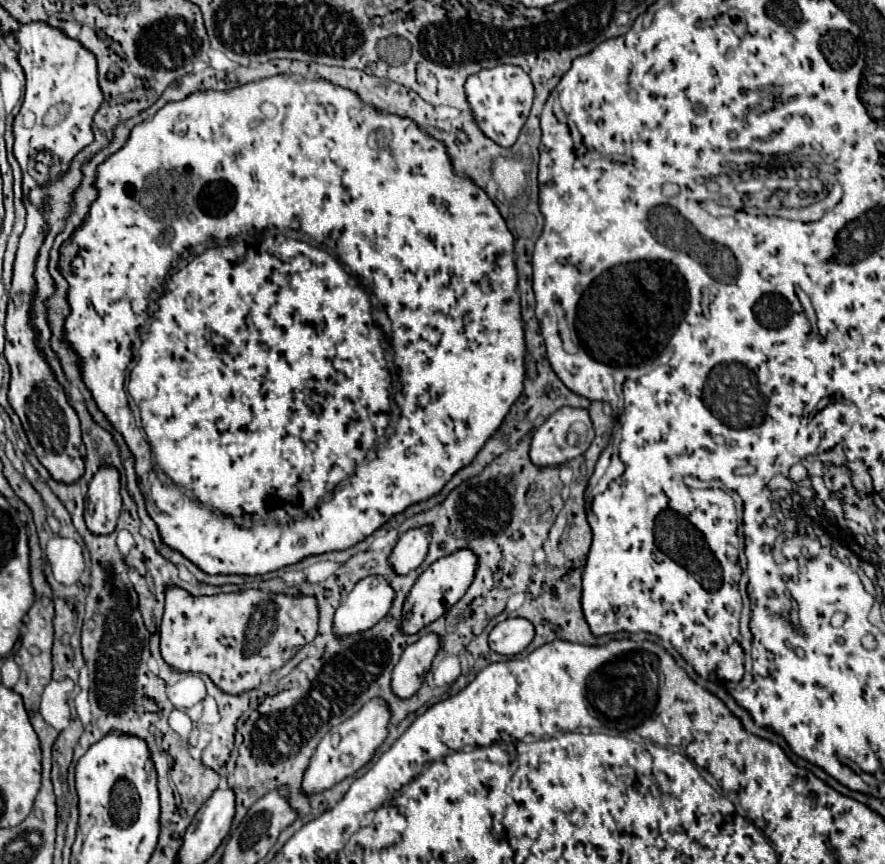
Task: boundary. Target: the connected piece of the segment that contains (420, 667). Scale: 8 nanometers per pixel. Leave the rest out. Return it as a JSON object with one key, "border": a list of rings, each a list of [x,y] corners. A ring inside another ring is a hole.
{"border":[[[422,635],[414,645],[408,645],[392,671],[392,691],[400,699],[410,699],[422,685],[434,655],[438,653],[438,637]]]}

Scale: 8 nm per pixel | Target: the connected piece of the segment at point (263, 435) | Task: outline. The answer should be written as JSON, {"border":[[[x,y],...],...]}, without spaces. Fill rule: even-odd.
{"border":[[[280,73],[280,75],[274,75],[274,77],[266,77],[266,79],[260,79],[260,81],[252,81],[252,83],[240,85],[240,87],[236,87],[236,89],[228,89],[228,91],[196,91],[196,93],[188,95],[186,99],[182,99],[182,101],[170,101],[170,103],[166,103],[162,109],[158,109],[158,111],[154,113],[154,117],[150,117],[150,119],[138,123],[138,125],[132,129],[132,133],[130,133],[128,141],[124,143],[124,147],[118,149],[114,155],[110,155],[108,159],[104,159],[104,161],[96,167],[94,189],[96,189],[98,195],[96,195],[96,199],[92,201],[90,211],[88,211],[86,219],[82,221],[82,225],[80,225],[80,227],[72,233],[72,237],[70,237],[74,243],[68,239],[68,241],[62,245],[64,261],[60,263],[60,273],[66,277],[66,283],[68,283],[66,301],[68,301],[68,305],[70,305],[70,315],[64,319],[64,339],[66,339],[68,345],[74,349],[74,353],[80,357],[78,367],[80,367],[80,373],[82,373],[82,381],[84,381],[86,387],[90,389],[92,399],[96,401],[96,407],[106,415],[106,419],[112,423],[112,427],[124,437],[124,441],[126,441],[130,453],[132,453],[133,457],[136,459],[135,471],[137,476],[149,474],[153,469],[152,453],[154,453],[154,465],[156,465],[166,477],[170,477],[174,485],[184,487],[184,491],[190,493],[190,495],[196,499],[196,501],[194,501],[192,497],[188,497],[188,495],[186,495],[182,489],[178,489],[178,487],[162,485],[158,479],[152,479],[152,499],[146,503],[146,511],[148,511],[148,515],[152,517],[152,521],[156,523],[158,533],[160,533],[160,539],[164,541],[164,545],[170,547],[170,549],[174,549],[174,551],[178,551],[178,553],[182,553],[188,561],[192,561],[192,563],[194,563],[198,569],[202,569],[206,575],[264,575],[264,573],[270,573],[270,571],[278,571],[278,569],[282,569],[282,567],[286,567],[286,565],[300,563],[302,559],[312,557],[312,555],[322,555],[322,553],[342,551],[342,549],[354,547],[356,543],[360,543],[360,541],[364,541],[366,537],[370,537],[374,531],[378,531],[382,525],[386,525],[392,517],[400,515],[400,513],[402,513],[404,509],[408,509],[410,505],[416,505],[416,503],[420,503],[420,501],[430,499],[432,495],[438,495],[438,493],[442,491],[442,487],[452,479],[452,475],[454,475],[456,471],[464,469],[466,465],[470,465],[470,463],[474,461],[478,449],[488,441],[488,437],[492,437],[492,433],[496,433],[496,429],[500,429],[500,425],[502,425],[504,417],[508,415],[510,407],[516,403],[516,399],[518,399],[518,397],[522,395],[522,391],[524,391],[524,355],[526,355],[526,349],[524,349],[524,347],[526,347],[526,343],[524,343],[524,331],[522,331],[522,325],[520,325],[522,313],[520,313],[520,295],[518,295],[518,287],[516,287],[516,285],[518,285],[518,273],[516,273],[516,265],[514,265],[514,237],[512,237],[512,233],[508,231],[506,221],[502,219],[502,215],[498,213],[498,209],[496,209],[496,205],[490,201],[490,197],[488,197],[472,179],[468,179],[466,175],[458,175],[458,173],[454,171],[452,159],[450,159],[450,155],[446,153],[446,145],[444,145],[442,141],[430,137],[430,135],[428,135],[426,131],[422,131],[422,129],[418,127],[418,123],[412,121],[410,117],[400,117],[400,115],[396,115],[396,113],[380,113],[376,107],[366,105],[366,103],[358,97],[358,93],[352,91],[352,89],[334,85],[334,83],[330,83],[330,81],[326,81],[326,79],[320,79],[320,77],[302,79],[302,81],[298,83],[298,81],[294,81],[290,75],[282,75],[282,73]],[[250,229],[300,231],[300,233],[306,233],[308,237],[312,237],[318,245],[326,245],[326,247],[330,247],[330,249],[334,249],[334,245],[336,245],[336,251],[342,255],[344,265],[350,267],[350,269],[352,269],[354,273],[358,273],[360,277],[364,277],[364,287],[366,287],[370,293],[372,293],[372,289],[374,289],[376,297],[382,301],[384,309],[388,311],[388,317],[392,319],[392,333],[394,333],[394,335],[392,335],[392,345],[394,345],[394,351],[396,351],[394,361],[396,361],[396,365],[400,367],[400,389],[398,389],[398,395],[394,397],[394,401],[400,405],[402,413],[400,413],[400,419],[398,419],[398,423],[396,423],[396,427],[394,427],[394,433],[392,433],[392,435],[386,439],[386,443],[376,451],[376,457],[374,457],[370,463],[364,463],[364,459],[366,459],[366,455],[368,455],[370,451],[374,451],[376,441],[386,433],[386,427],[388,427],[388,423],[390,423],[390,385],[392,385],[392,377],[390,377],[388,361],[386,361],[388,339],[386,339],[384,331],[380,329],[380,325],[376,325],[376,321],[374,321],[374,317],[372,317],[372,311],[370,311],[370,307],[372,307],[372,295],[370,295],[364,287],[360,287],[358,279],[354,279],[354,277],[344,269],[342,261],[340,261],[336,255],[324,251],[322,247],[312,245],[312,243],[306,243],[306,241],[300,241],[300,239],[294,239],[294,237],[288,237],[288,235],[284,235],[284,233],[280,233],[280,235],[254,233],[254,235],[250,235],[250,237],[242,237],[242,231],[250,231]],[[207,243],[214,243],[214,245],[212,245],[212,247],[204,247],[204,251],[196,253],[184,267],[178,267],[179,262],[184,257],[183,255],[189,255],[190,251],[193,252],[195,247],[202,247]],[[150,301],[156,301],[156,307],[158,307],[158,309],[152,313],[152,323],[150,323],[148,331],[142,333],[142,343],[140,343],[140,349],[138,349],[138,359],[136,359],[136,363],[134,363],[134,367],[132,367],[132,371],[130,371],[130,377],[128,377],[128,393],[130,393],[130,397],[134,399],[136,407],[140,409],[142,429],[144,429],[144,433],[148,433],[148,441],[146,441],[146,435],[142,433],[142,429],[136,427],[134,421],[132,421],[132,415],[130,415],[130,409],[128,409],[128,393],[126,393],[126,389],[124,389],[124,381],[126,381],[126,375],[128,375],[130,347],[132,347],[132,341],[136,339],[136,329],[138,329],[138,327],[146,327],[148,321],[150,321],[150,317],[148,317],[148,305],[150,305]],[[492,341],[494,341],[496,345],[498,345],[498,343],[502,343],[502,345],[500,345],[500,347],[490,347]],[[340,483],[346,483],[346,485],[344,485],[344,489],[338,489],[338,491],[336,491],[336,487],[338,487]],[[270,513],[272,513],[274,521],[268,521]],[[232,517],[250,517],[252,523],[256,523],[256,525],[250,525],[250,527],[244,525],[244,527],[240,527],[240,525],[236,523],[236,519],[232,519]]]}

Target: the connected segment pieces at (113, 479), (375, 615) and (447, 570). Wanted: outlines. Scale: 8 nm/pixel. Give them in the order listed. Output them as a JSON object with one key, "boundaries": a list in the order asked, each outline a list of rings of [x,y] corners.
{"boundaries":[[[[102,467],[88,485],[84,521],[94,535],[110,535],[120,517],[120,481],[118,471]]],[[[366,577],[356,583],[334,615],[334,635],[346,637],[372,629],[392,605],[392,587],[384,577]]],[[[468,549],[456,551],[448,557],[442,557],[438,561],[434,561],[414,583],[414,587],[410,589],[404,607],[402,607],[402,633],[404,635],[416,635],[420,633],[426,625],[434,623],[436,619],[440,619],[448,607],[452,607],[470,587],[472,577],[476,571],[476,555]]]]}

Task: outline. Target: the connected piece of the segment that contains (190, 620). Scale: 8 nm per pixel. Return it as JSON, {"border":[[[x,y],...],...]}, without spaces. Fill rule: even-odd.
{"border":[[[168,589],[160,625],[162,659],[178,673],[204,673],[228,695],[256,689],[266,675],[286,665],[318,629],[314,597],[274,595],[258,589],[192,597],[184,589]]]}

